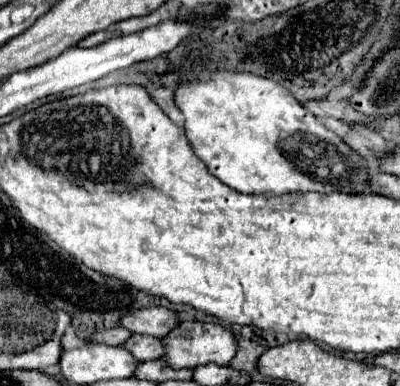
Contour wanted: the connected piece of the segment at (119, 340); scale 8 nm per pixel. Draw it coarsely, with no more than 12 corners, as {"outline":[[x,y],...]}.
{"outline":[[124,327],[96,331],[88,343],[122,345],[132,333]]}

